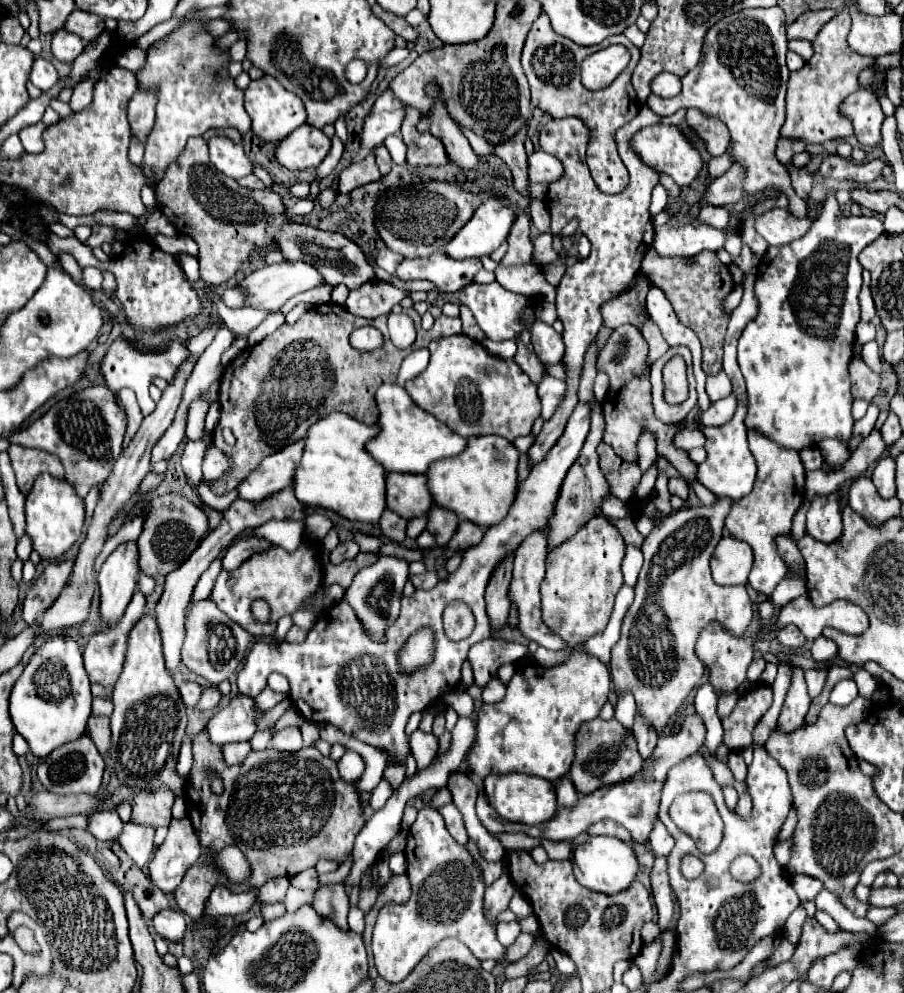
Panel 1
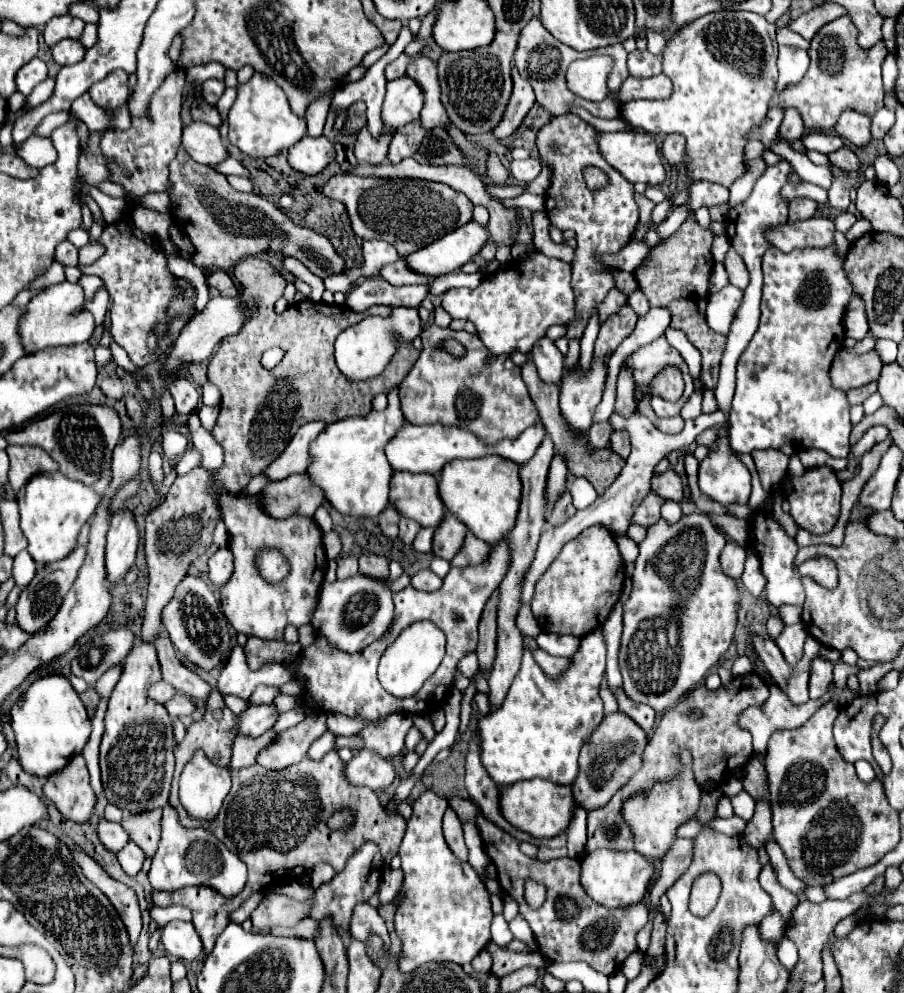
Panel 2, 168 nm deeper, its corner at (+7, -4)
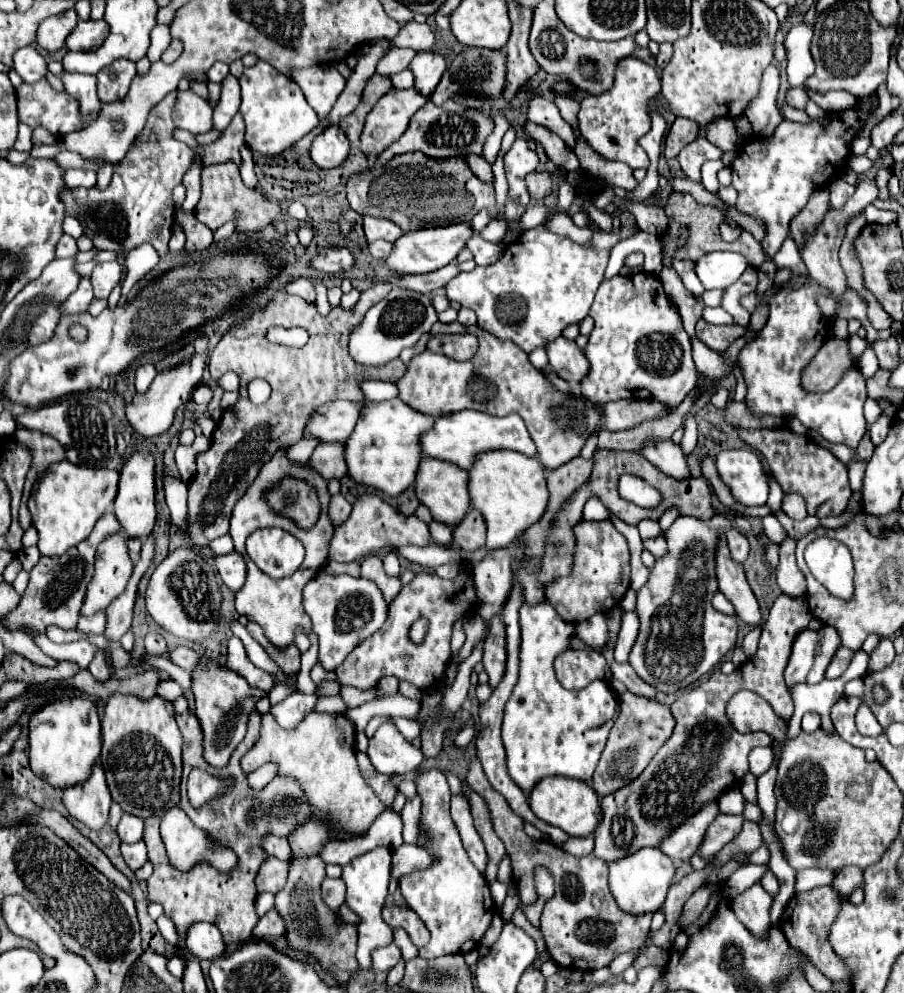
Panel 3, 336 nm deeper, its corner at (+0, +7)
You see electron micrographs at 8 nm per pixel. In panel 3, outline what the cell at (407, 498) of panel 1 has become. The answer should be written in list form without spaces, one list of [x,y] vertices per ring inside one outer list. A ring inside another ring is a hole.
[[[429,457],[421,459],[415,481],[413,481],[413,489],[415,489],[419,503],[429,507],[433,519],[443,521],[447,525],[459,523],[461,517],[465,517],[467,509],[471,507],[469,497],[467,497],[467,471],[441,459],[429,459]]]

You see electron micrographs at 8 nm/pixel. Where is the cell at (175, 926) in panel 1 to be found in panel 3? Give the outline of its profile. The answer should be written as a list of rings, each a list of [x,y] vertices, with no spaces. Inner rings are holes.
[[[193,923],[187,929],[185,945],[187,951],[197,959],[213,961],[215,957],[221,957],[225,953],[225,943],[221,939],[221,933],[211,923]]]

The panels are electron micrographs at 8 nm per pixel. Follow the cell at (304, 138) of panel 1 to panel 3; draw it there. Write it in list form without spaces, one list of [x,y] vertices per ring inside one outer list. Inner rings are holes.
[[[331,125],[321,135],[317,135],[309,149],[313,163],[321,169],[341,165],[347,159],[347,153],[349,153],[349,139],[337,125]]]

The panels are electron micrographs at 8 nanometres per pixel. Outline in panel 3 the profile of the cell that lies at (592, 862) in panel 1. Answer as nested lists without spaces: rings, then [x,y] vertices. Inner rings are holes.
[[[645,847],[639,849],[633,855],[627,855],[617,861],[609,861],[609,889],[615,897],[617,905],[627,913],[653,913],[659,907],[663,907],[663,901],[667,897],[669,885],[673,883],[675,867],[673,861],[661,853],[657,847]]]

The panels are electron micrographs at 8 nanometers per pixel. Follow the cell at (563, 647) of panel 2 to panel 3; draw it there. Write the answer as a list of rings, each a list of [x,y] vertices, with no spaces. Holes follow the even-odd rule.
[[[597,613],[595,617],[577,623],[575,627],[575,637],[583,641],[585,645],[593,649],[601,649],[603,643],[607,641],[607,625],[605,625],[605,615]]]

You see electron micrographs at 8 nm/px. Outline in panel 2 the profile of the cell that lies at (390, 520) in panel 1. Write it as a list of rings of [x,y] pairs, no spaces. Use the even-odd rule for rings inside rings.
[[[388,506],[388,508],[378,516],[382,534],[384,534],[386,538],[396,538],[396,536],[398,536],[398,520],[400,520],[400,514],[396,512],[394,506]]]

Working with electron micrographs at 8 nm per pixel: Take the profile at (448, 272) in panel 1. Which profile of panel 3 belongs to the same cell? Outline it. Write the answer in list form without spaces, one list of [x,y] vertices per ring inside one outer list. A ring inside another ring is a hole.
[[[375,241],[375,243],[369,243],[369,251],[375,259],[379,261],[387,261],[387,257],[391,255],[391,249],[393,249],[393,243],[387,243],[387,241]]]

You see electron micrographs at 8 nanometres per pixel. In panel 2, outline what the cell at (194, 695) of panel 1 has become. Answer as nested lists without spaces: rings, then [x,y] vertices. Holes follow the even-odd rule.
[[[162,680],[156,682],[156,684],[152,684],[152,688],[148,688],[148,696],[152,696],[152,700],[156,700],[160,704],[164,704],[166,700],[170,700],[174,694],[176,694],[176,690],[170,684],[162,682]]]

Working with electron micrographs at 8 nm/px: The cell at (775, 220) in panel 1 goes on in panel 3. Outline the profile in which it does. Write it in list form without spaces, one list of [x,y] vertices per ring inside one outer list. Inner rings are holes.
[[[861,181],[857,183],[857,191],[855,195],[841,207],[841,209],[829,209],[823,217],[823,223],[819,223],[815,227],[813,233],[805,235],[803,237],[803,245],[799,245],[799,255],[803,259],[803,263],[807,265],[807,269],[811,271],[811,277],[815,277],[821,285],[827,285],[827,289],[831,289],[831,297],[837,301],[841,297],[841,293],[847,289],[847,279],[845,279],[845,273],[841,269],[841,263],[839,263],[839,247],[841,247],[841,241],[845,237],[845,227],[847,223],[859,215],[867,205],[871,205],[873,201],[877,199],[877,187],[875,187],[875,181]]]

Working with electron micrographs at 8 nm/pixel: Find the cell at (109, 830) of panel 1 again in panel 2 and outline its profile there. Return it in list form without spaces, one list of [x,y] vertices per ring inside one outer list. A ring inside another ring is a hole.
[[[100,820],[98,824],[98,838],[100,842],[110,850],[110,852],[118,852],[120,848],[124,848],[124,844],[128,844],[128,832],[122,828],[122,824],[116,822],[108,822],[108,820]]]

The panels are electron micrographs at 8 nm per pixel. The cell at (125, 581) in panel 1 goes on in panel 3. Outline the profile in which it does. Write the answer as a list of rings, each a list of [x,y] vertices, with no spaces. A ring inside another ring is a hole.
[[[137,451],[129,459],[125,459],[119,479],[119,491],[113,501],[113,513],[125,533],[127,539],[141,539],[147,537],[155,523],[155,479],[153,479],[155,459],[147,451]]]

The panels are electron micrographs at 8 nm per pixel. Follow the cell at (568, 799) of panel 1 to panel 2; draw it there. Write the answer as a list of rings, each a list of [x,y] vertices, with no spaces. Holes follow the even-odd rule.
[[[576,808],[574,820],[566,832],[568,836],[568,858],[580,858],[586,850],[586,810]]]

